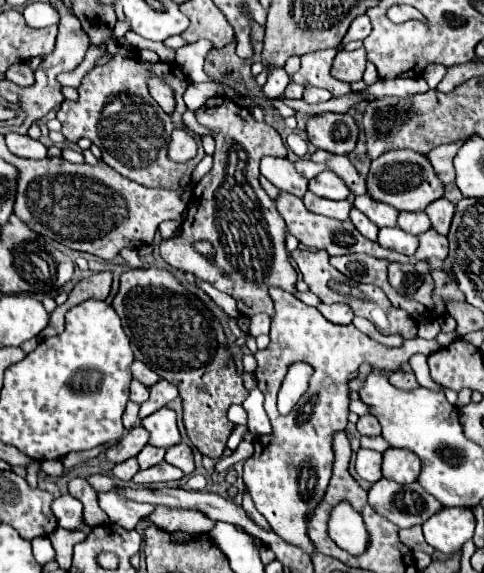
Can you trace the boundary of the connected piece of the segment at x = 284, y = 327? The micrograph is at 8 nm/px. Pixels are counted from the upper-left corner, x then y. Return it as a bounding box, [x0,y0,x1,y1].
[244,286,440,552]

